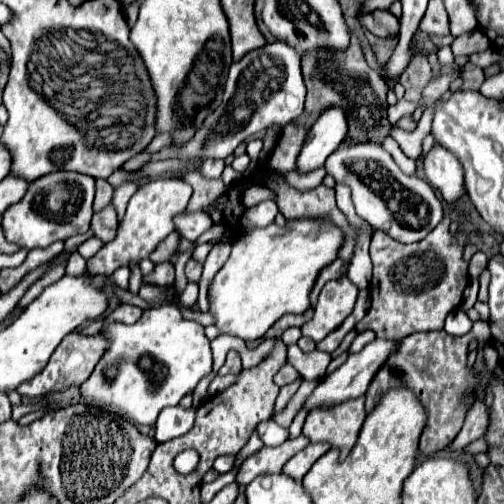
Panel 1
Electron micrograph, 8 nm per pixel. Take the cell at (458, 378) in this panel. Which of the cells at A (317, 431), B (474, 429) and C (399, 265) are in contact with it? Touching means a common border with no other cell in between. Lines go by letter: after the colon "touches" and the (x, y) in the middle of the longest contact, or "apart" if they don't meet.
A: touches (363, 404)
B: touches (460, 428)
C: touches (421, 331)

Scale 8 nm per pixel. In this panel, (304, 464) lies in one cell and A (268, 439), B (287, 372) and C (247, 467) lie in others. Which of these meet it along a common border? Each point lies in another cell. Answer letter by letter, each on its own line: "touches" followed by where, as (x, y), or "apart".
A: apart
B: apart
C: touches (294, 455)

